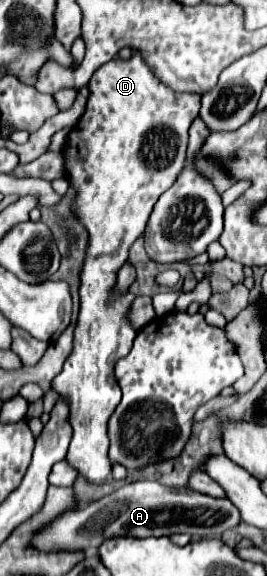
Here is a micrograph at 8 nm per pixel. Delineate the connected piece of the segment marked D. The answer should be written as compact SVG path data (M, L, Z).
M133 51L129 59L111 59L95 71L87 87L87 109L69 133L63 155L67 159L67 177L77 189L75 207L91 239L81 271L81 311L75 347L63 371L51 379L51 389L69 401L73 439L67 463L89 483L103 485L111 477L107 421L121 399L113 369L131 351L137 335L125 317L135 295L113 297L111 287L119 267L127 261L129 245L143 235L155 201L185 167L187 129L191 119L199 115L201 95L175 93L155 75L141 51Z

